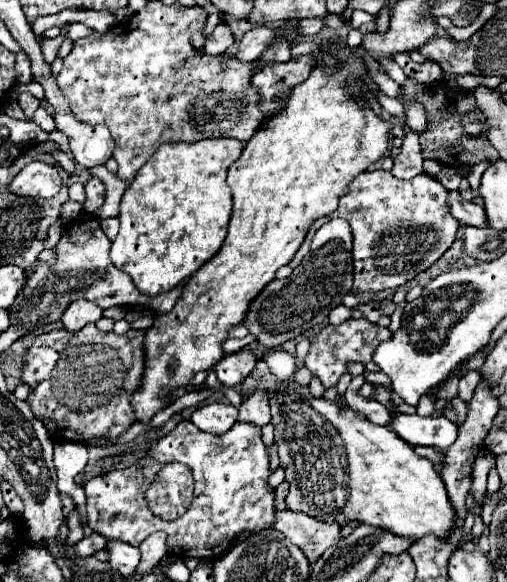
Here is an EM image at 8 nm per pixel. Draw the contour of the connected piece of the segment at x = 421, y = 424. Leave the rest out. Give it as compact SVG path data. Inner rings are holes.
M398 413L390 419L388 427L410 445L436 445L438 451L448 451L448 447L456 441L458 435L458 425L448 421L446 417L434 419Z

